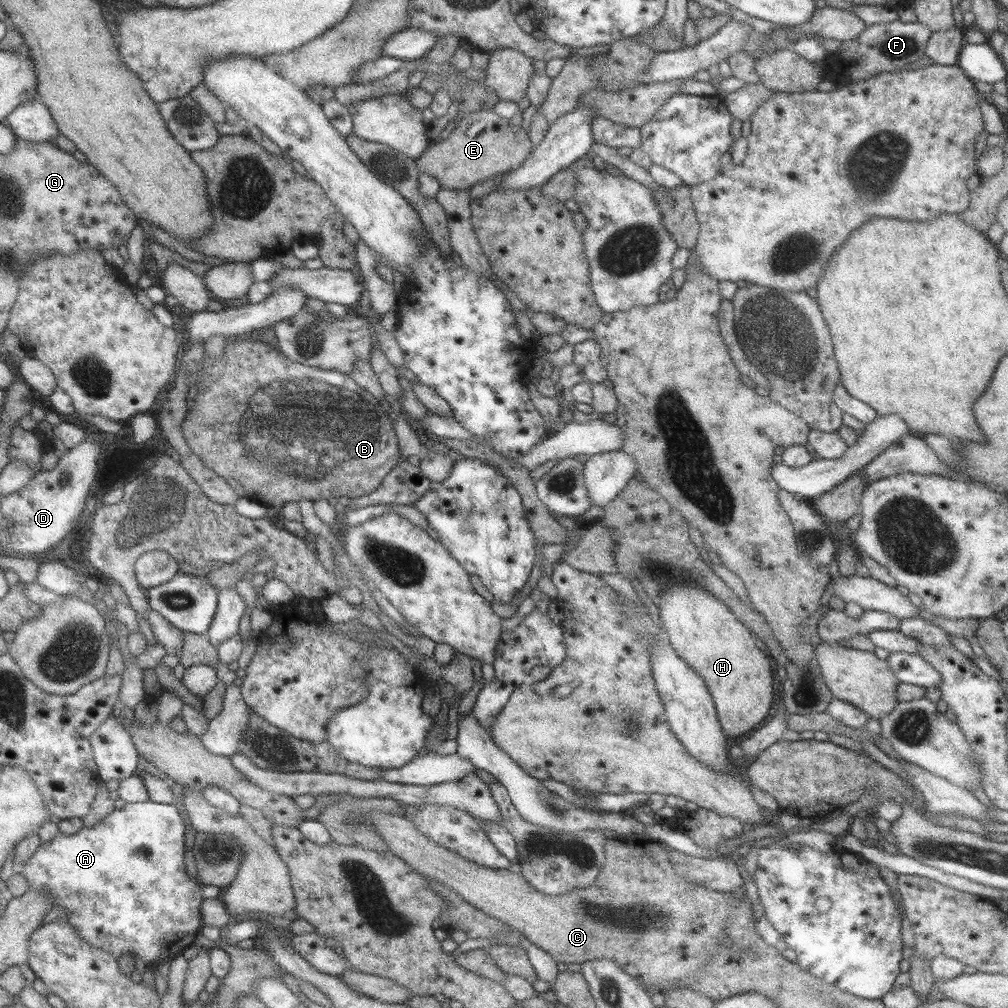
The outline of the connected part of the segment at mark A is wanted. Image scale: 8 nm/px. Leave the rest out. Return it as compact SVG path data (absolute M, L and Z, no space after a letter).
M149 799L138 803L125 803L119 809L114 808L110 814L107 814L100 822L90 828L82 827L75 834L69 835L60 834L57 831L57 834L51 840L39 843L39 847L31 853L31 857L27 857L27 860L23 861L23 865L19 866L18 871L27 880L28 890L41 890L41 892L45 892L53 898L53 907L57 906L60 909L60 913L67 920L67 924L87 944L91 944L95 948L101 948L103 952L111 954L115 960L120 956L131 956L133 959L138 958L147 967L150 965L156 966L164 958L173 959L185 947L193 943L194 937L197 936L203 926L201 913L199 912L199 904L204 899L201 895L202 885L196 879L187 876L183 865L184 829L183 820L179 817L175 804L159 804L151 802Z

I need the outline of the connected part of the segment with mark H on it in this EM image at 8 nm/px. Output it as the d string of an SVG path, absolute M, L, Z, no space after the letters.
M691 582L669 584L656 606L665 640L673 652L699 674L710 693L721 731L733 738L754 731L773 702L773 680L767 653L755 646L754 635L715 596Z

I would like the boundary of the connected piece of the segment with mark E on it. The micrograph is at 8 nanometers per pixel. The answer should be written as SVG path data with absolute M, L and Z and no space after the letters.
M473 110L461 117L447 138L429 143L427 168L423 170L439 181L441 189L463 190L471 188L479 180L487 180L495 174L519 167L531 149L524 125L509 127L507 119L493 110Z

